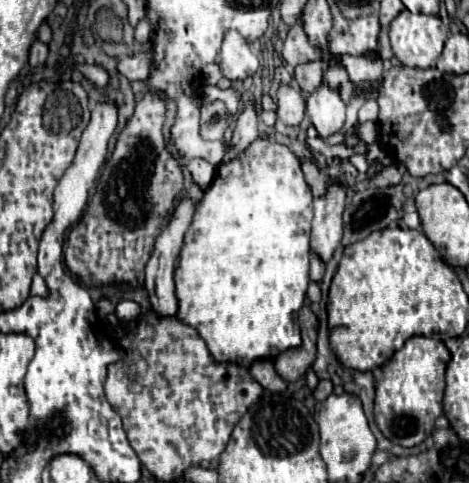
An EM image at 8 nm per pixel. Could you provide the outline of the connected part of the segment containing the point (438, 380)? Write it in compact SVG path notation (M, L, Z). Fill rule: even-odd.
M420 335L410 337L404 347L392 355L382 367L384 375L376 385L374 405L374 419L384 437L402 447L414 447L434 431L434 421L442 415L444 373L448 361L450 351L440 339Z

